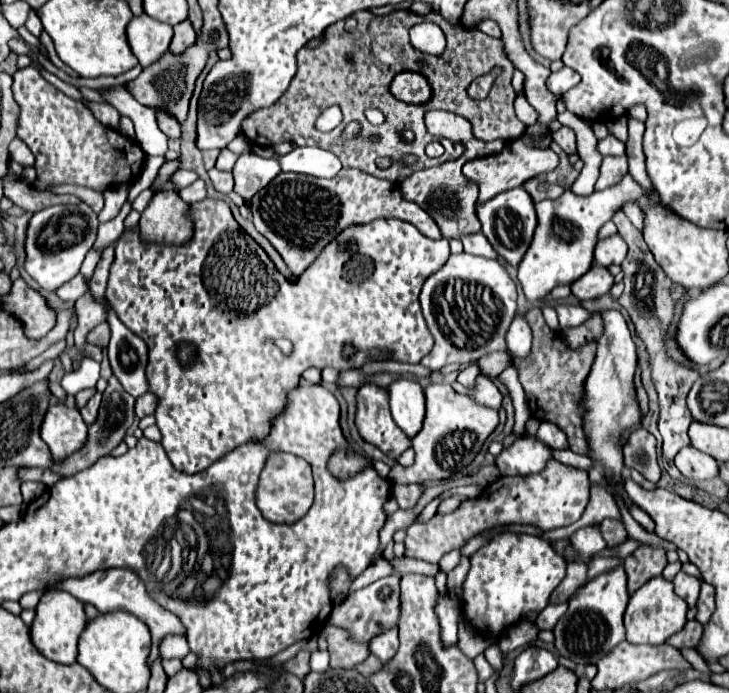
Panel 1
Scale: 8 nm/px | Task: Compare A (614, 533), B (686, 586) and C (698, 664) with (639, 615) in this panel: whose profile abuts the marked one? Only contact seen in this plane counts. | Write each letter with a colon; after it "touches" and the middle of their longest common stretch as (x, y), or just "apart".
A: apart
B: touches (679, 596)
C: apart

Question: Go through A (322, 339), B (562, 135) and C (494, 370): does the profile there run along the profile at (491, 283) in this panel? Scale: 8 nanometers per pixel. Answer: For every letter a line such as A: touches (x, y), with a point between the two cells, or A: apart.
A: touches (422, 312)
B: apart
C: touches (491, 353)

